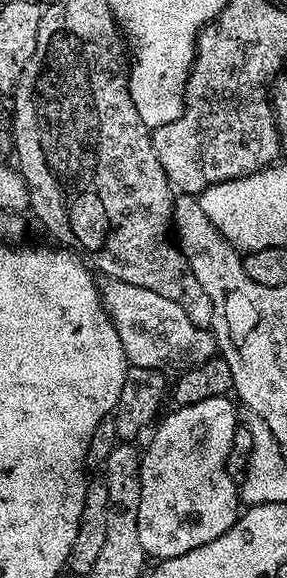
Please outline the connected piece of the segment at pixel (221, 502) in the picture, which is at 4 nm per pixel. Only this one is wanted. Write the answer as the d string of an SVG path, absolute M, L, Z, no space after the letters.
M226 396L202 399L200 402L177 407L155 427L155 434L141 453L139 472L141 492L138 502L137 525L140 546L144 547L147 557L163 560L179 557L180 554L198 549L208 542L215 541L233 526L240 515L240 490L237 481L227 470L228 450L238 427L236 410Z

